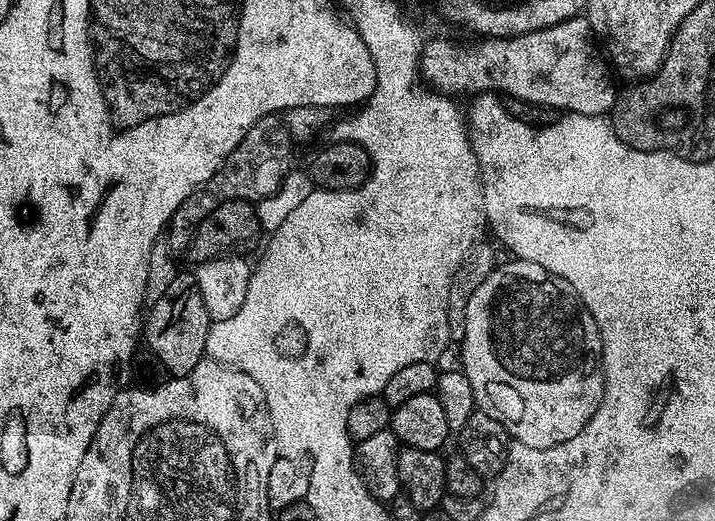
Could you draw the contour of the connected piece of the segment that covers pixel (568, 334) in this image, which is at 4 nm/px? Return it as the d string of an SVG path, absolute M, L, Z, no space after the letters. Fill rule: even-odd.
M508 258L470 294L464 336L458 342L459 367L474 390L476 408L494 418L517 444L549 448L570 442L594 418L604 393L604 355L600 331L566 281L529 260Z

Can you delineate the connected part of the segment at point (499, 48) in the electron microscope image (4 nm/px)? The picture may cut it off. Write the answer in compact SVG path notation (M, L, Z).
M583 15L572 16L554 26L546 26L542 30L534 30L521 36L498 36L484 38L479 42L481 44L468 44L463 48L456 40L447 44L444 40L429 39L420 53L419 70L423 83L431 91L453 98L472 98L481 92L495 92L514 100L525 100L527 104L550 106L558 109L561 114L573 112L608 116L616 105L618 92L617 89L612 89L612 80L608 77L609 65L598 47L590 22Z

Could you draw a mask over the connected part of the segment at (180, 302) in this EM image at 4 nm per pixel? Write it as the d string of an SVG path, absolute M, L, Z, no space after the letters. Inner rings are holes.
M177 274L166 294L147 309L142 336L145 341L148 339L149 350L160 359L161 366L168 371L167 375L175 378L190 374L190 370L205 359L209 323L206 302L202 302L195 275Z

